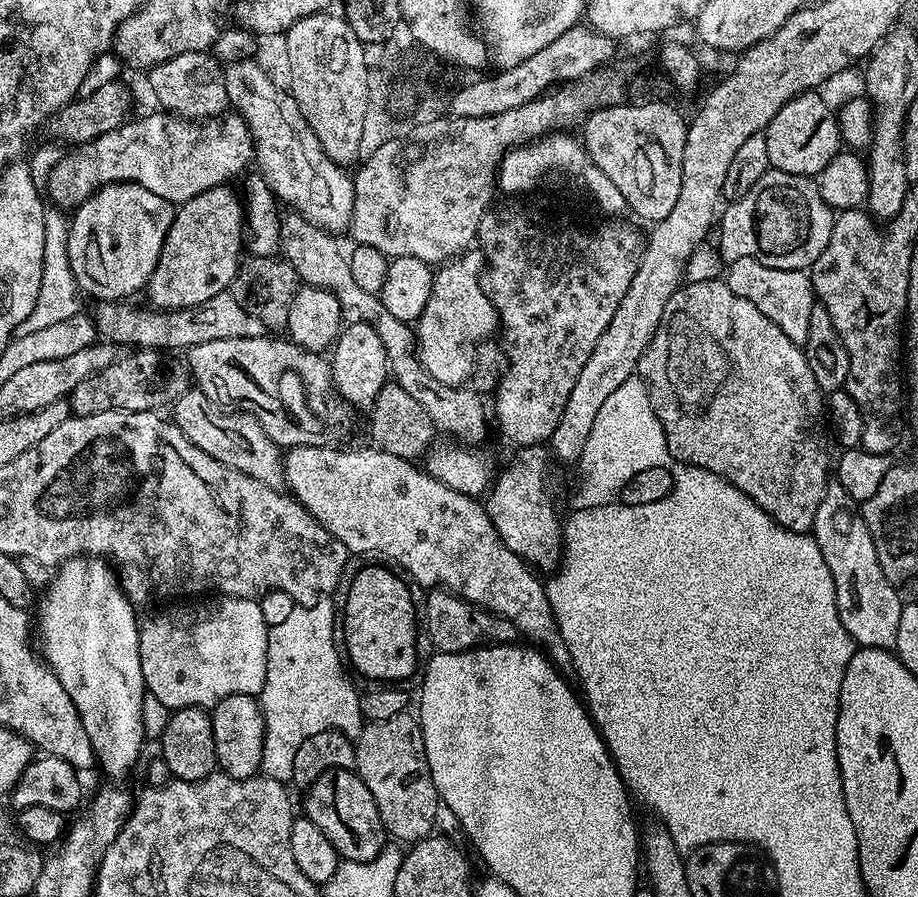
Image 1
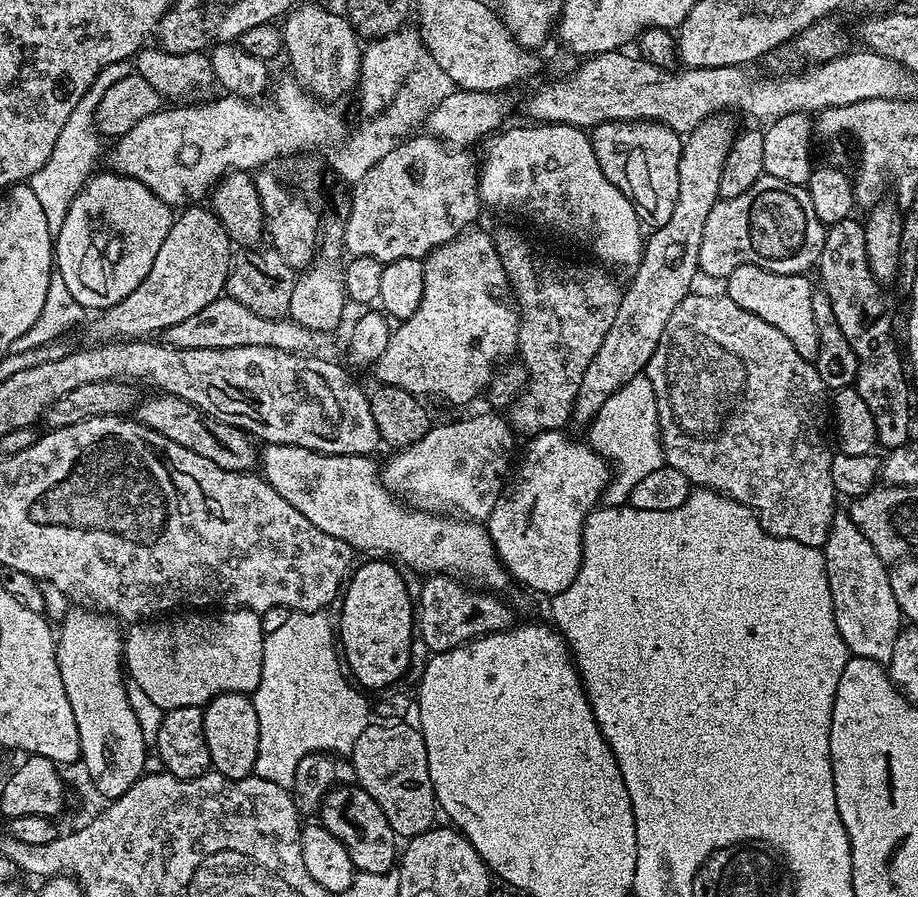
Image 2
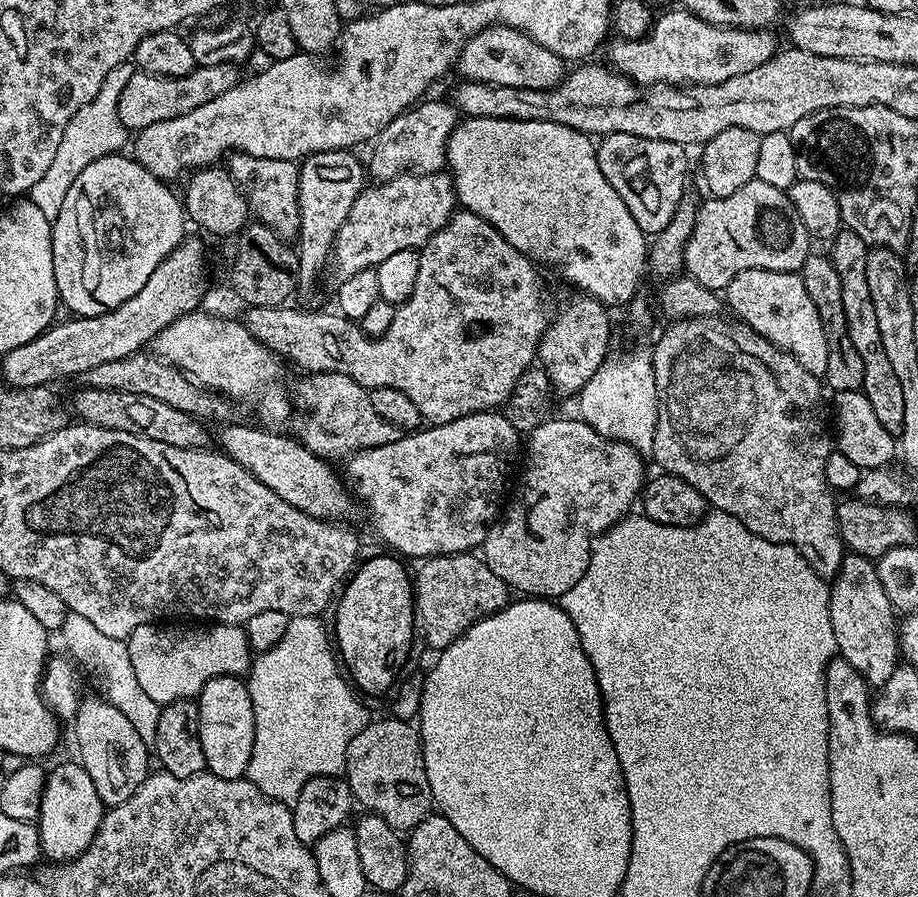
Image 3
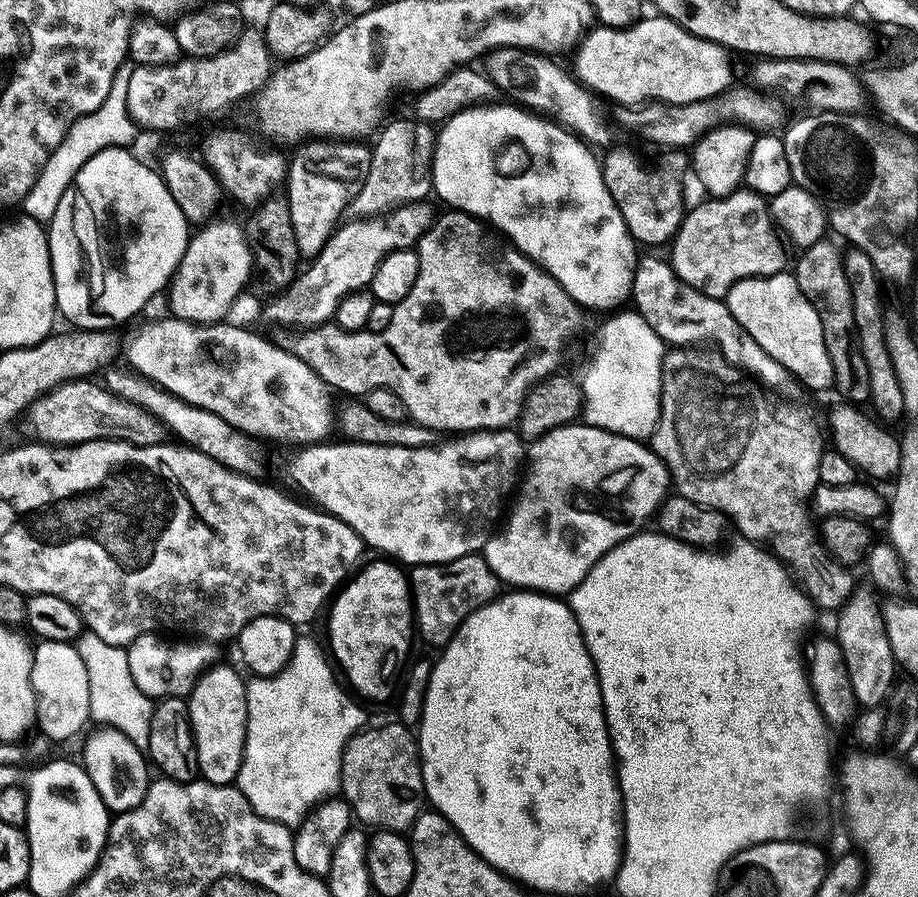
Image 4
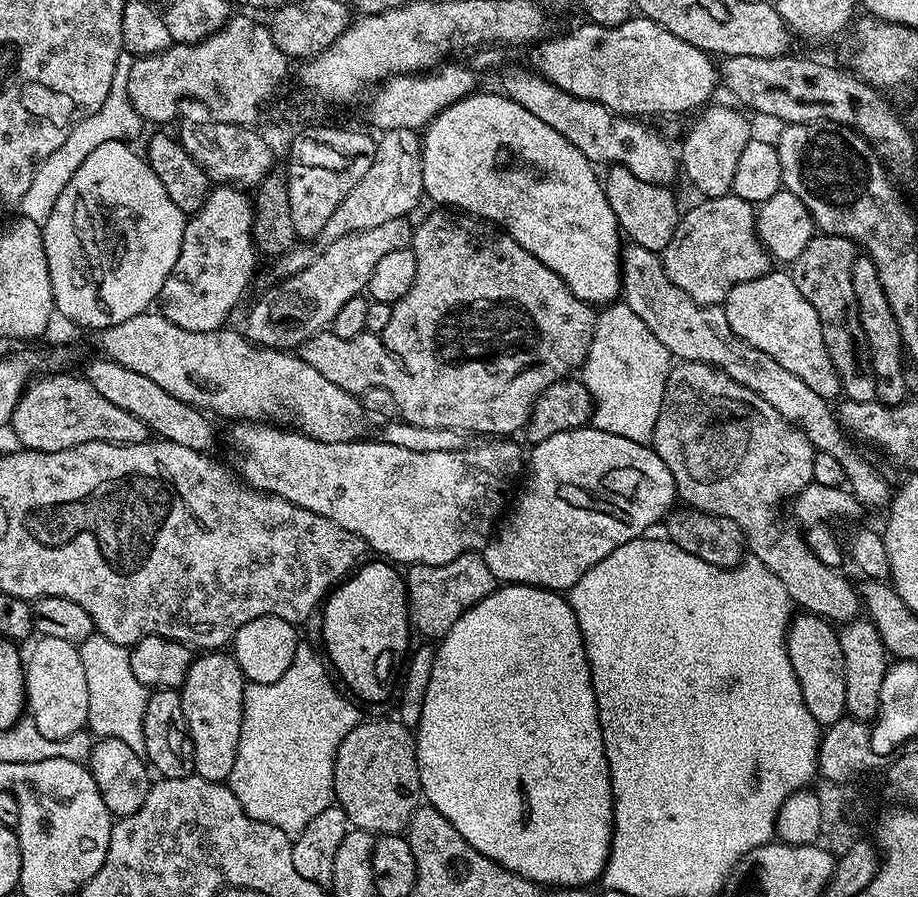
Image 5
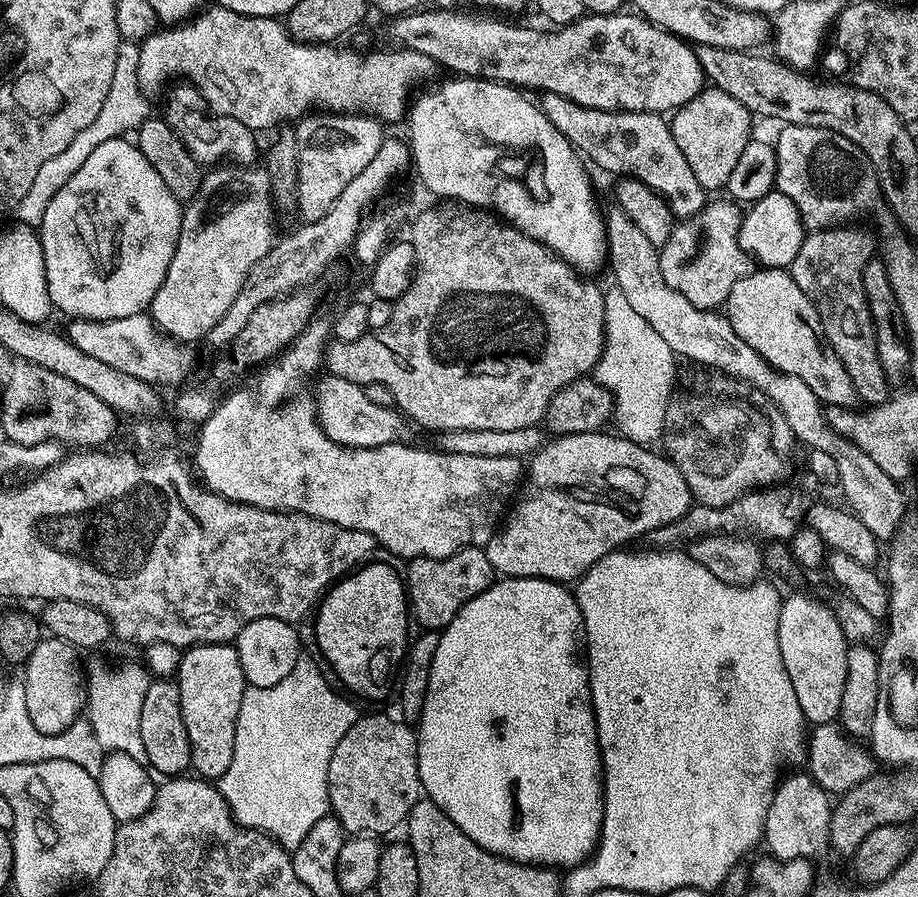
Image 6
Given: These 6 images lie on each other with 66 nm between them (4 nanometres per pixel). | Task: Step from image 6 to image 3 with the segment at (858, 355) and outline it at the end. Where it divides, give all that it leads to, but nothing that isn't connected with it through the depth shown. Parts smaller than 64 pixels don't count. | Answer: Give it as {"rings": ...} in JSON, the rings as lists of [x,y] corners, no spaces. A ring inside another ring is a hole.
{"rings":[[[816,255],[806,258],[798,275],[806,286],[806,294],[810,294],[810,302],[814,302],[814,310],[818,310],[818,318],[822,318],[822,330],[826,330],[826,370],[822,380],[833,393],[858,391],[862,389],[862,358],[858,358],[858,350],[854,350],[854,342],[850,342],[846,310],[842,310],[842,284],[838,282],[838,272],[831,259],[827,255]]]}

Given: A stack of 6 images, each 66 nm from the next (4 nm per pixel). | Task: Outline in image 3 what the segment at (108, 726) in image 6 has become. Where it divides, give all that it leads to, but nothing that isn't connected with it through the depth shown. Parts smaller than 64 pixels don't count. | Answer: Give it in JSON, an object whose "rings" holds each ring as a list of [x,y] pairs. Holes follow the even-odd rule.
{"rings":[[[69,615],[64,624],[63,636],[64,644],[68,647],[67,655],[79,665],[88,664],[100,679],[100,688],[104,691],[101,692],[103,699],[122,710],[122,714],[126,714],[130,726],[138,730],[138,738],[142,738],[144,744],[155,745],[161,705],[156,704],[154,698],[150,698],[150,694],[142,690],[142,686],[138,686],[138,677],[134,675],[134,665],[130,662],[127,643],[118,638],[110,638],[110,634],[102,634],[102,630],[94,626],[94,622],[74,615]]]}

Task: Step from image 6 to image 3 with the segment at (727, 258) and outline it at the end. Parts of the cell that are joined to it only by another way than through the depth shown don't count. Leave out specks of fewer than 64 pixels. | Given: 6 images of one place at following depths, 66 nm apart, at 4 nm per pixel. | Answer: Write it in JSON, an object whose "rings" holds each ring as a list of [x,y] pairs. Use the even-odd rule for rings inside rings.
{"rings":[[[755,179],[746,182],[742,190],[734,190],[734,194],[708,198],[704,205],[699,205],[694,230],[686,242],[684,272],[691,279],[697,280],[703,288],[724,290],[742,270],[765,268],[775,272],[799,273],[800,267],[813,251],[812,244],[814,245],[813,237],[808,235],[806,226],[800,221],[796,209],[792,207],[787,191]]]}

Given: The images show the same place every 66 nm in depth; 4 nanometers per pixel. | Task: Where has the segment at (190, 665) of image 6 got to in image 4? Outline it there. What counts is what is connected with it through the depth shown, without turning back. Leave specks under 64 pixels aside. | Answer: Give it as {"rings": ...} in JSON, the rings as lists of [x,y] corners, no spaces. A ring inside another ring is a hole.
{"rings":[[[220,662],[197,678],[196,685],[186,697],[200,776],[207,784],[236,783],[248,734],[247,689],[245,677],[240,677],[234,669]]]}

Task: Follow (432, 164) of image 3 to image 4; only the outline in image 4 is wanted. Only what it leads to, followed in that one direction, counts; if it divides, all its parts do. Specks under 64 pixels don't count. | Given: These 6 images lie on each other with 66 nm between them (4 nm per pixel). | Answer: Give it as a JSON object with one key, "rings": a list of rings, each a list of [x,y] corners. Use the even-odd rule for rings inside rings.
{"rings":[[[389,119],[379,129],[375,137],[376,144],[371,145],[372,157],[366,182],[362,190],[358,190],[350,205],[353,213],[356,211],[356,214],[366,218],[383,213],[396,205],[423,201],[424,195],[429,195],[430,192],[429,185],[425,181],[429,179],[432,171],[433,125],[428,122],[417,122],[415,119],[391,120]]]}

